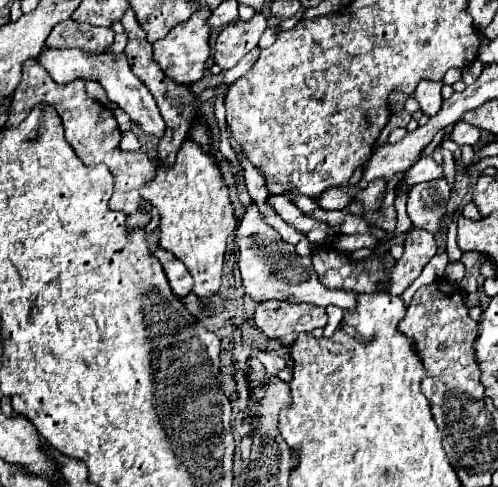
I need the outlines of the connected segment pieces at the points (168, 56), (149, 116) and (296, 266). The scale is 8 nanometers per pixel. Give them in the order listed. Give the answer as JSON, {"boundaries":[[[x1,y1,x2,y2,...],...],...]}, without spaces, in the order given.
{"boundaries":[[[200,9,190,17,186,23,180,23,174,27,166,37,158,39,154,43,154,61,162,67,162,71,174,79,180,85,190,85,204,75,204,63,210,57,210,47,208,47,208,35,210,29,206,27,206,19,210,15,210,9]],[[44,49,40,53,38,61,42,63,42,67,46,67,46,71,52,75,52,79,56,83,70,83,70,79,76,79,76,77,94,79,94,81,102,83,102,87,106,89,110,101,118,103,134,123,138,123,148,135,162,137,166,125,164,125,162,115,160,115,158,107,156,107,156,101,154,101,152,93,148,91,148,87,132,73,124,53,94,57,94,55,86,55,84,51,78,51,78,49]],[[256,205,246,211,244,219,238,225,236,231,236,247,238,247,238,269,242,275,242,285,244,293,256,301,270,301,270,299,282,299,288,303,316,303,316,305,336,305,342,309,354,307,354,293,352,291,342,291,342,289,326,289,314,267,310,257,302,257,296,253,296,247,288,241,284,241,280,234,270,225,260,221,260,213]]]}

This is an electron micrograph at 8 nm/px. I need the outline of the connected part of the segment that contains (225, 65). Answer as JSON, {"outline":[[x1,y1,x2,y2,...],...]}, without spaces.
{"outline":[[256,13,250,21,238,19,226,25,214,45,214,63,222,71,228,71,230,67,234,67,252,47,258,45,258,39,266,27,268,27,268,21,260,13]]}

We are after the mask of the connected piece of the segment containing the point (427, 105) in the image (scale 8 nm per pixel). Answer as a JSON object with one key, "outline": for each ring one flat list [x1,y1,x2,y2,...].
{"outline":[[420,81,416,91,414,91,414,99,420,103,420,111,428,117,436,115,440,105,442,105,442,97,440,97,440,89,442,89,442,83,440,81]]}

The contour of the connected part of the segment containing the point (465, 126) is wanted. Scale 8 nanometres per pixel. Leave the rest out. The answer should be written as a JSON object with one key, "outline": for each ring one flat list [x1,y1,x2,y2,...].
{"outline":[[460,121,460,123,454,123,450,139,456,141,458,145,476,145,480,139,480,129,466,121]]}

